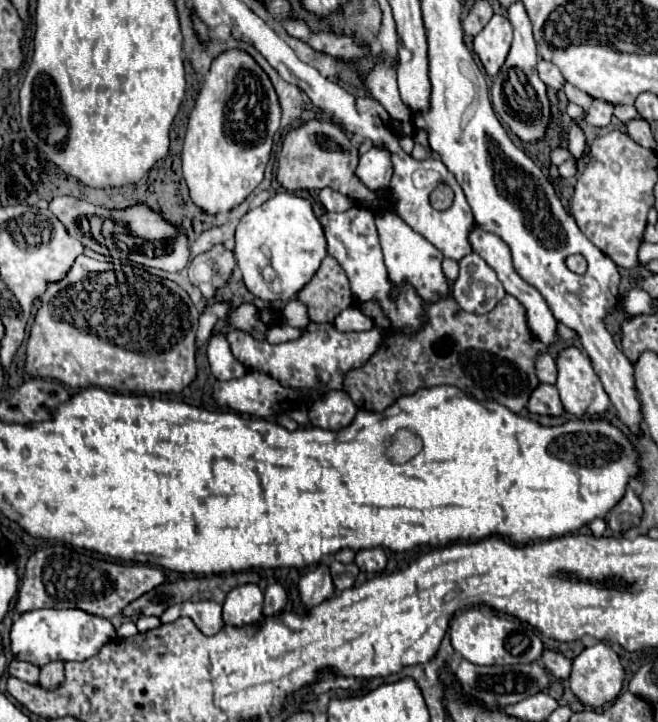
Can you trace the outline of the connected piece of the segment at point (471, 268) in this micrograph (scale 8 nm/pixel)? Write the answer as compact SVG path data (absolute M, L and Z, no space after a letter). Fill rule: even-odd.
M469 253L459 261L459 277L451 295L463 311L481 315L489 313L505 297L505 289L495 271L477 253Z

